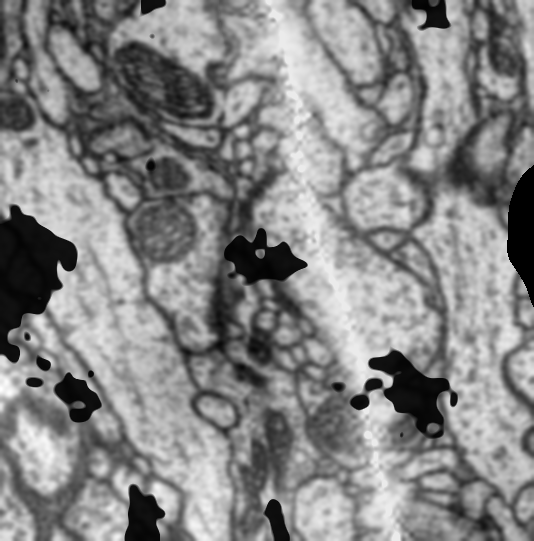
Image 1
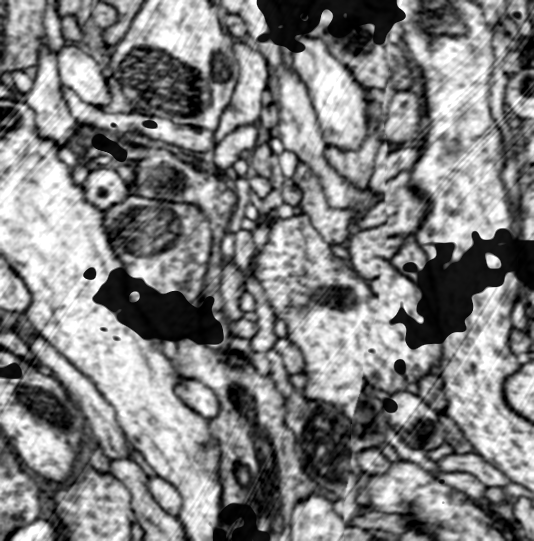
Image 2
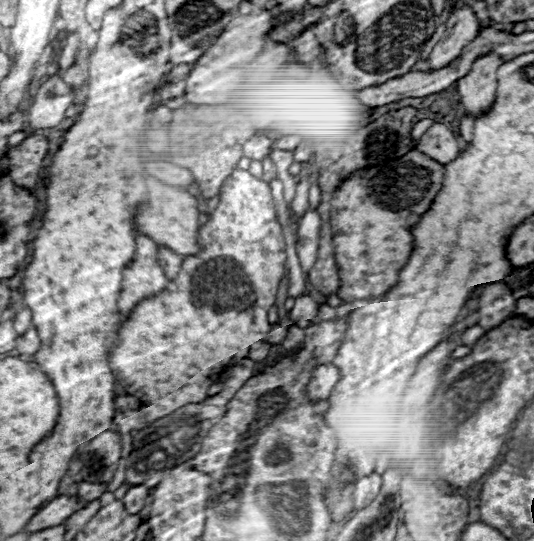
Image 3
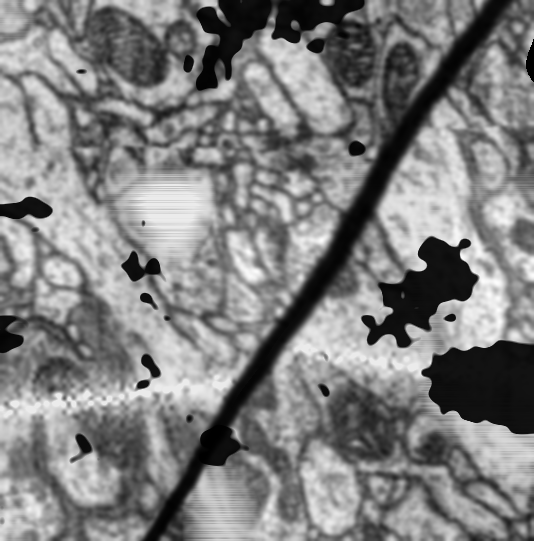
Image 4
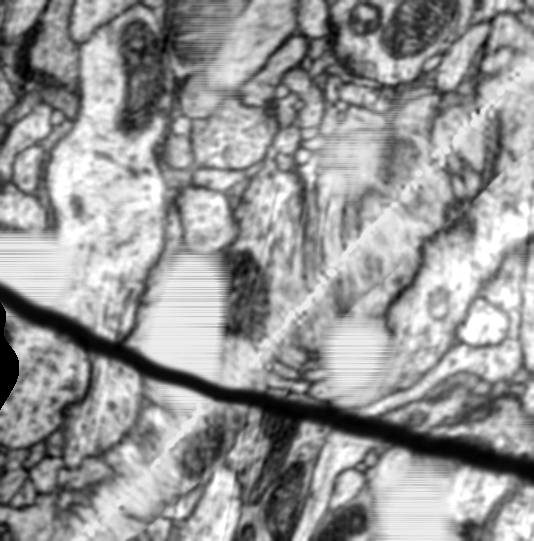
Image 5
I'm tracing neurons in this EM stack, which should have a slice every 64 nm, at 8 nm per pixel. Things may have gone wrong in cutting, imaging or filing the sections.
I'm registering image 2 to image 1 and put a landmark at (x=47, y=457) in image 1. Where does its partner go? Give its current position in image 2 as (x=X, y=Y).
(x=40, y=434)

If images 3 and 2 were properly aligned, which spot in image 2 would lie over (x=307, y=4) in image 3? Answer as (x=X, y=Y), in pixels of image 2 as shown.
(x=250, y=33)

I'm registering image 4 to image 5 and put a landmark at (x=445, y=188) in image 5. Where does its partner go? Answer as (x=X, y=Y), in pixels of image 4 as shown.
(x=112, y=206)

